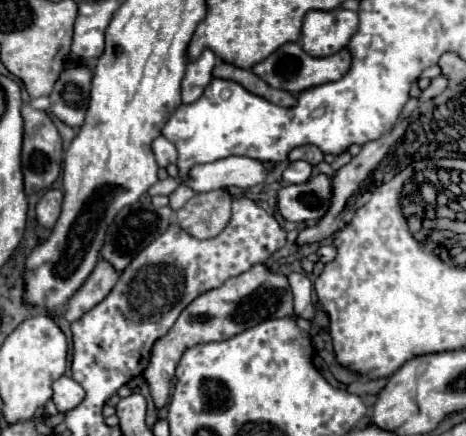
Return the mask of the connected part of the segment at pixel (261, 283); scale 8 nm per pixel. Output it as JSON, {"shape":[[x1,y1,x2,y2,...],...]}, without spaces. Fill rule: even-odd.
{"shape":[[263,264,253,266,245,274,229,278,221,288,209,290,195,298,177,318,173,328,155,342,151,350,151,360,147,370,143,372,153,402,157,408,163,408,171,394,171,380,175,376,175,368,183,356,183,352,197,344,229,340,251,326,257,326,269,318,285,318,293,316,293,294,289,282,283,274,271,274]]}

